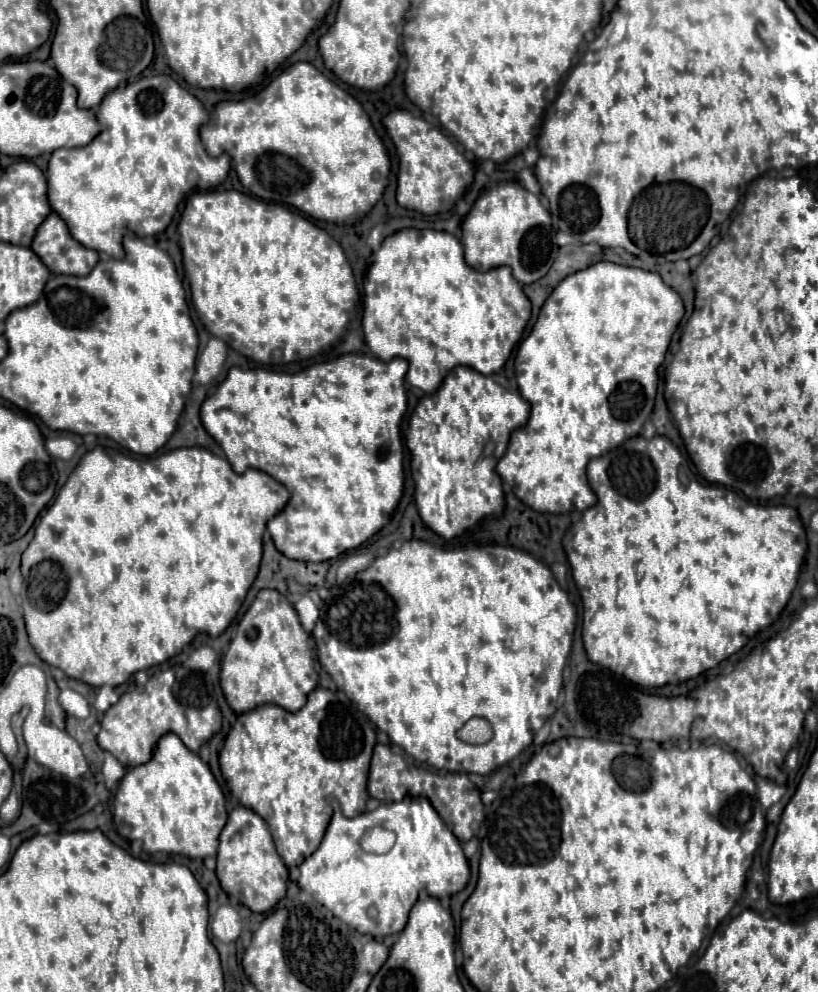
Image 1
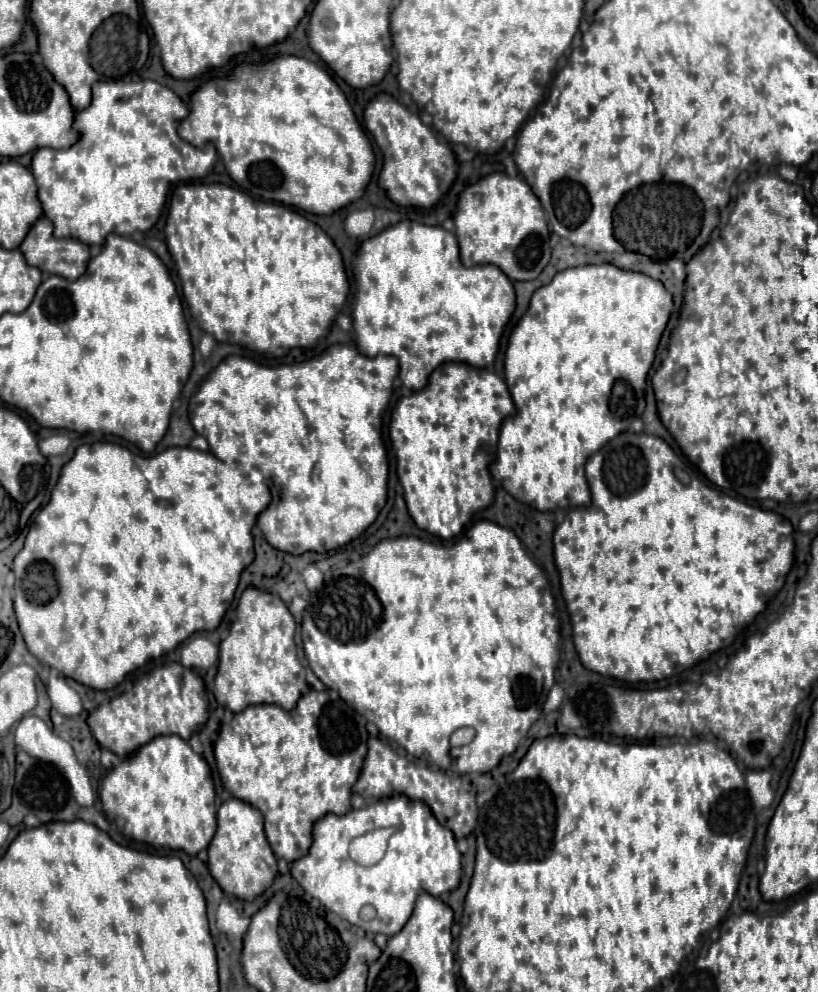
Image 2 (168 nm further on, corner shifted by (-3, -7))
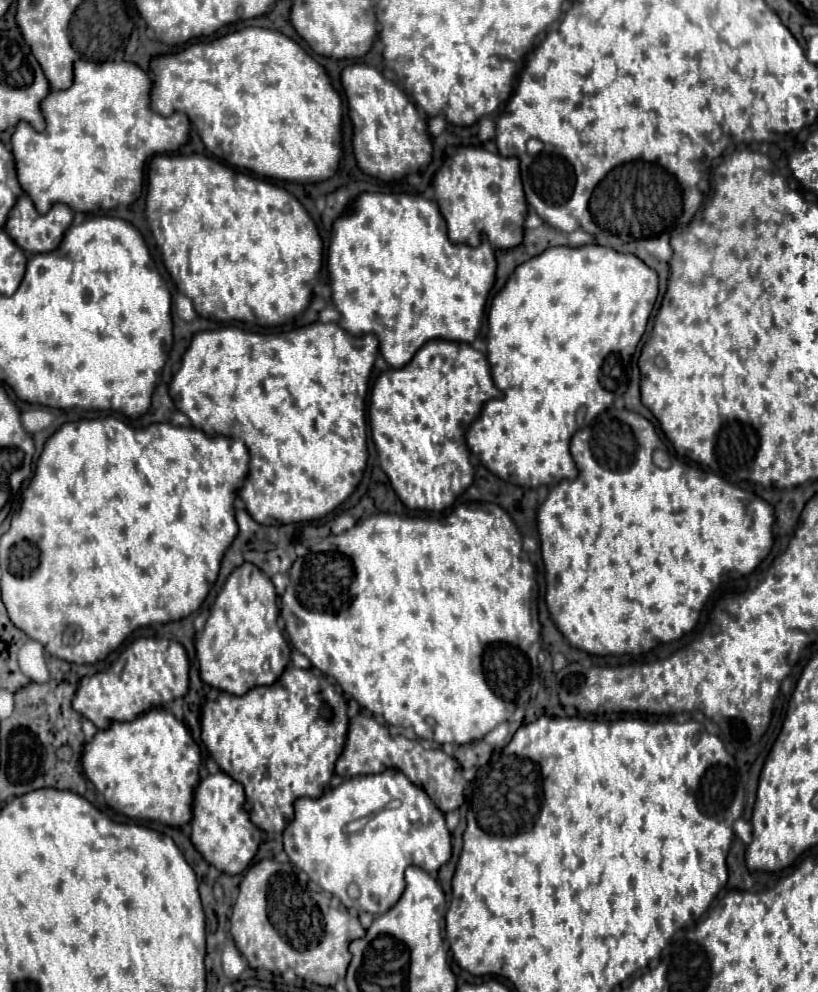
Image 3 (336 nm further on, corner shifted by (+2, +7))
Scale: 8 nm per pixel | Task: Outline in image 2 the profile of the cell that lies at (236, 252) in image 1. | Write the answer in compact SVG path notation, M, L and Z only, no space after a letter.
M186 182L172 190L164 234L190 314L218 342L236 342L272 358L284 356L290 348L314 346L344 308L348 280L338 248L318 224L292 208L254 200L224 184Z

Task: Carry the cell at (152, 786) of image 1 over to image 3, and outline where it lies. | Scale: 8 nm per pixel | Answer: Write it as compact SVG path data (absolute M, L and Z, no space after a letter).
M153 708L131 722L113 722L83 748L83 770L105 802L129 816L179 828L193 818L201 752L189 730L167 708Z

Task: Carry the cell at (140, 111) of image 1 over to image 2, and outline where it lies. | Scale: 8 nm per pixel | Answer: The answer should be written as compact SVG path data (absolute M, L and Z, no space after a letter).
M120 80L94 82L90 106L78 110L72 122L78 140L66 150L38 148L30 162L38 186L38 200L44 216L54 224L54 236L74 236L86 244L104 244L110 232L132 234L136 230L150 230L162 214L168 190L178 182L204 178L216 162L214 144L206 142L202 148L196 148L178 136L176 124L186 116L188 106L170 88L154 80L128 84Z

